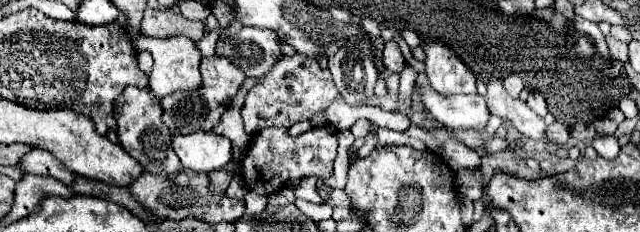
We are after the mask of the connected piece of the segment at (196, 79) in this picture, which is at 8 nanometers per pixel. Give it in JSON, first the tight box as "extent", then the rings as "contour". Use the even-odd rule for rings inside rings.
{"extent":[134,35,202,97],"contour":[[[140,35],[134,41],[134,47],[138,51],[150,51],[154,57],[154,67],[150,73],[150,89],[156,93],[156,97],[166,97],[170,93],[176,91],[192,91],[192,89],[200,89],[202,87],[202,75],[200,75],[200,61],[202,61],[202,53],[196,47],[194,41],[190,41],[188,37],[182,35],[174,35],[174,37],[166,37],[166,39],[154,39],[154,37],[146,37]]]}

